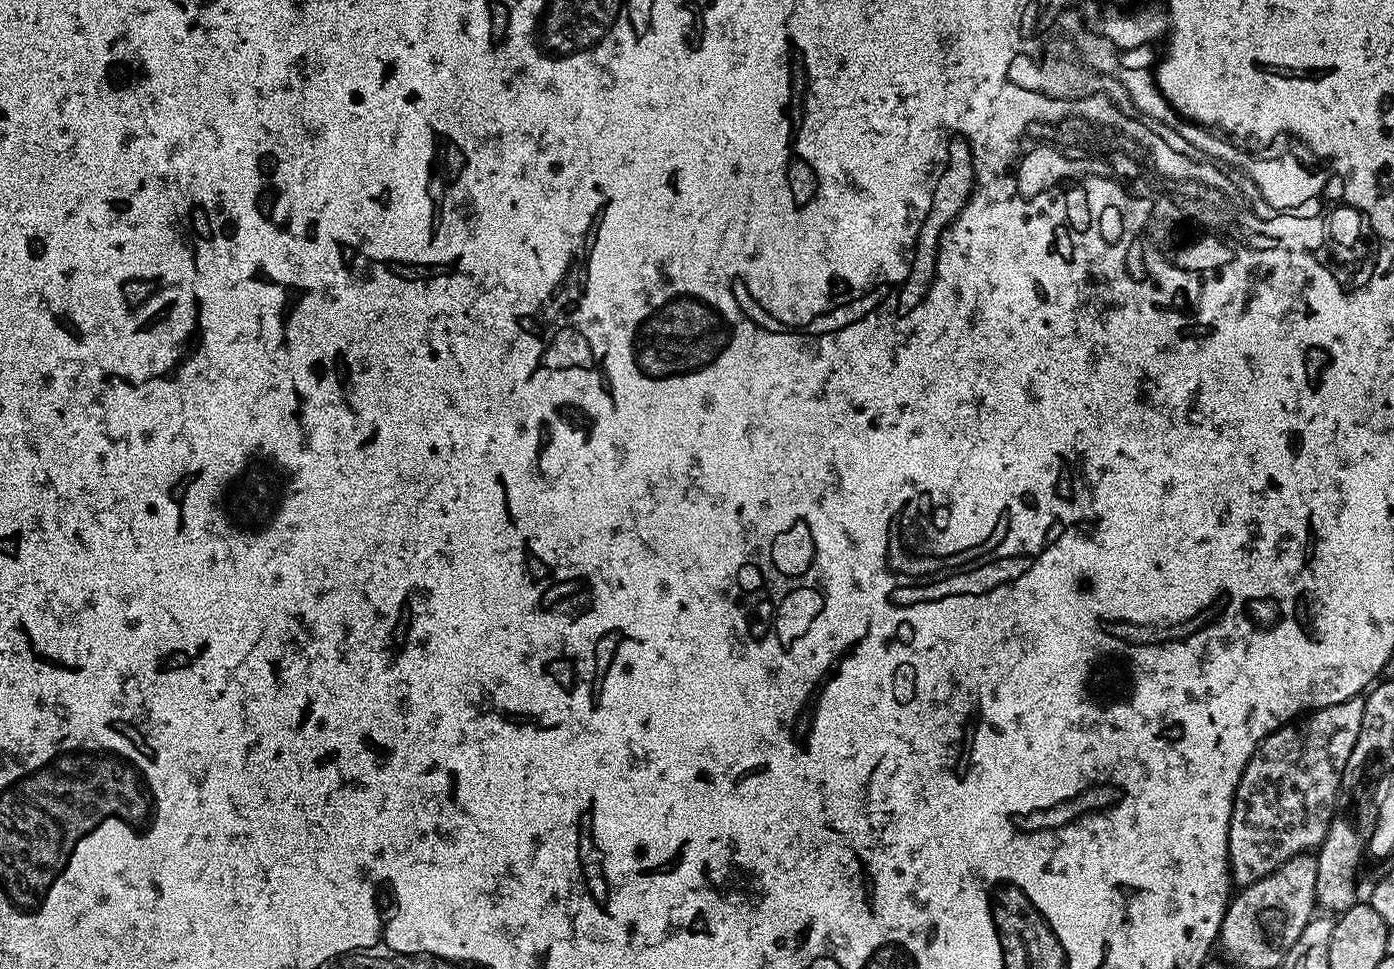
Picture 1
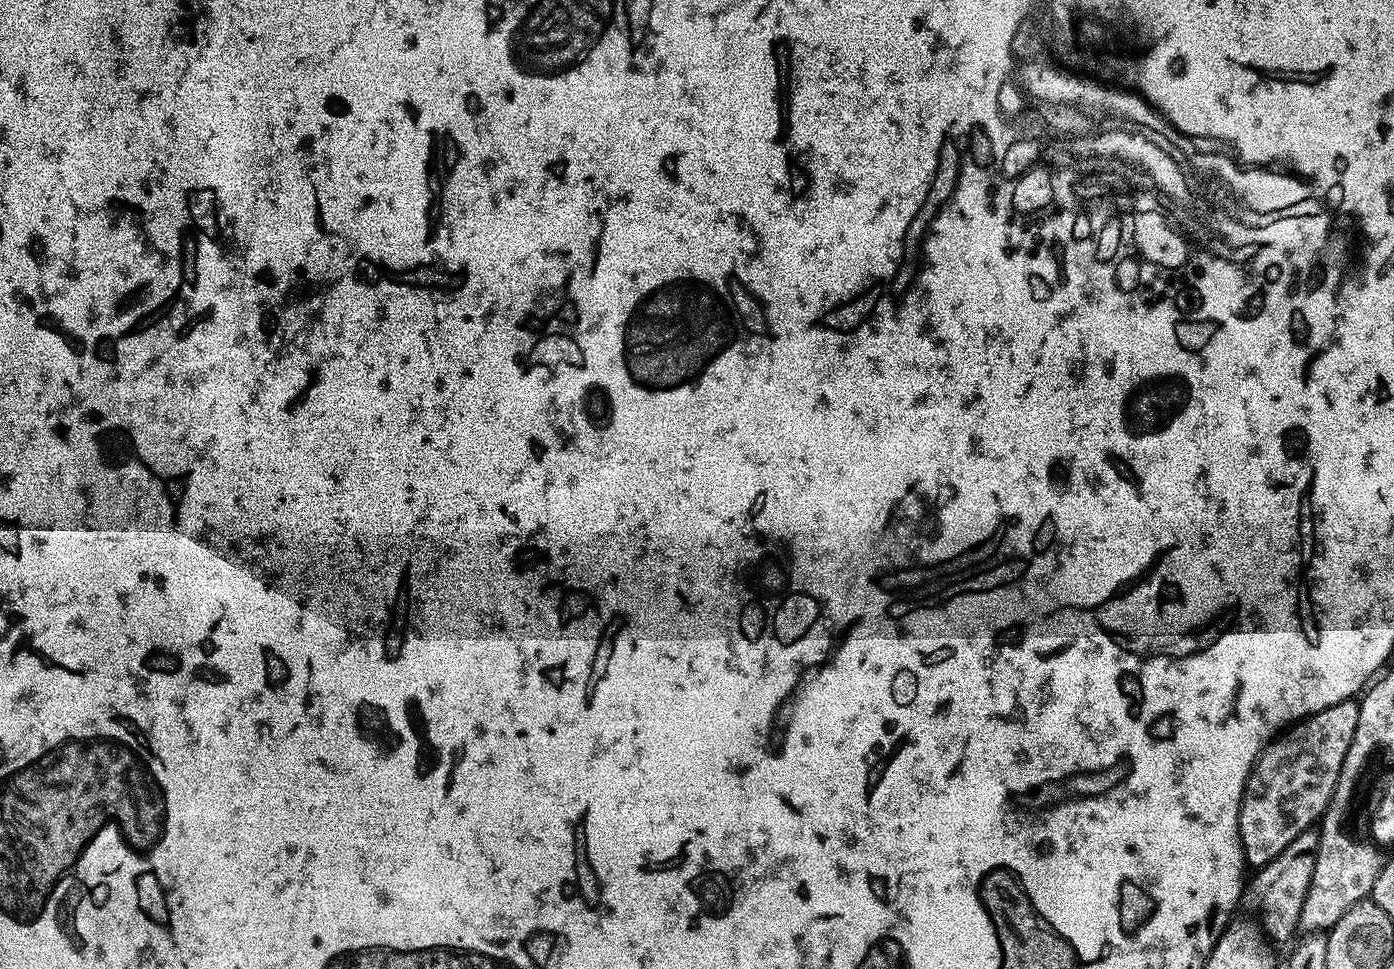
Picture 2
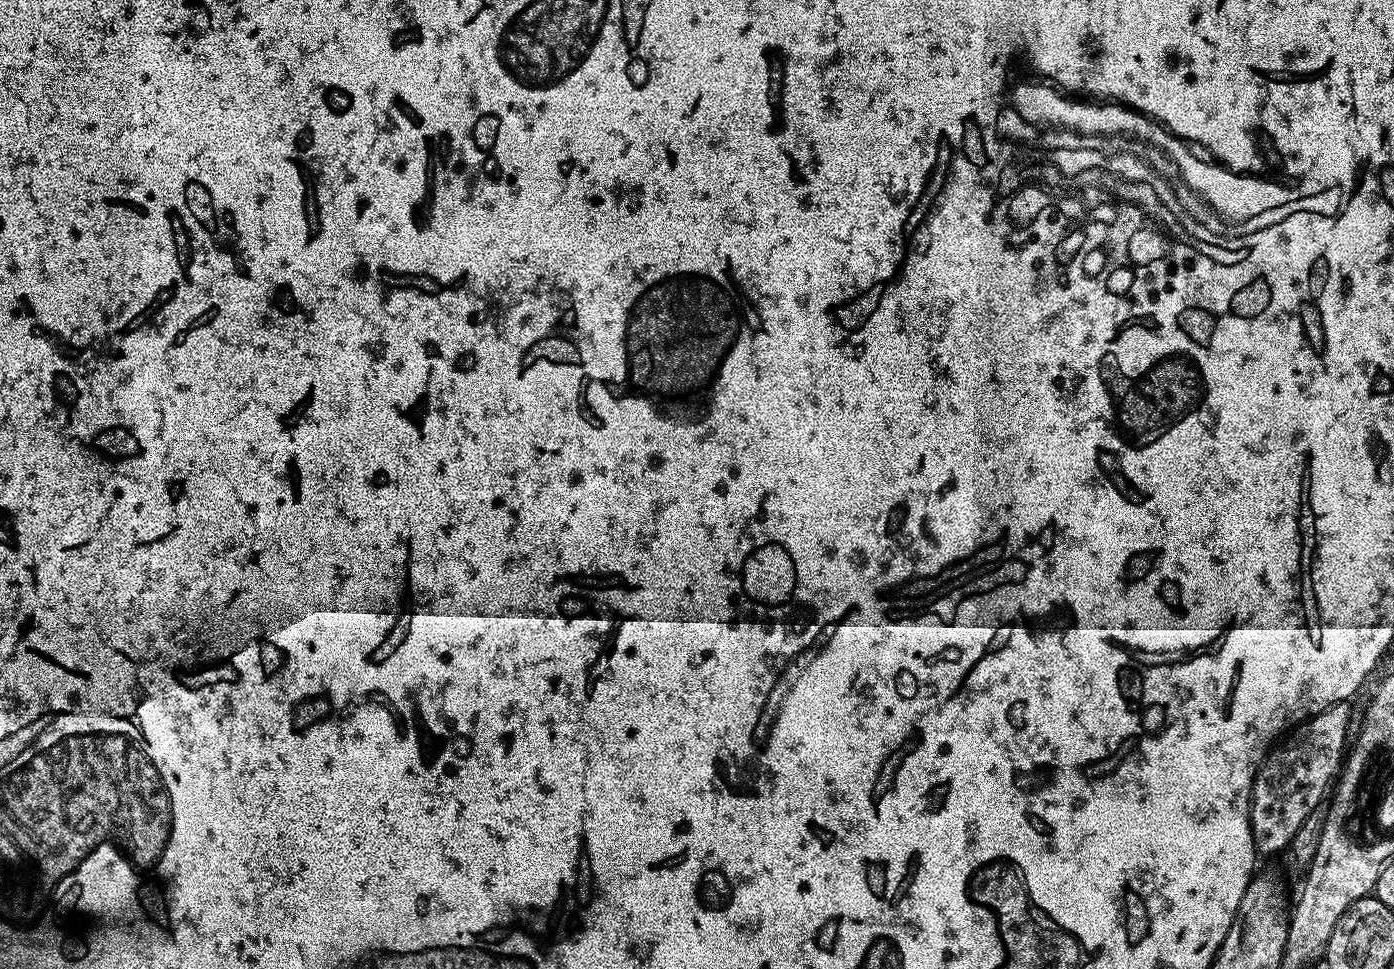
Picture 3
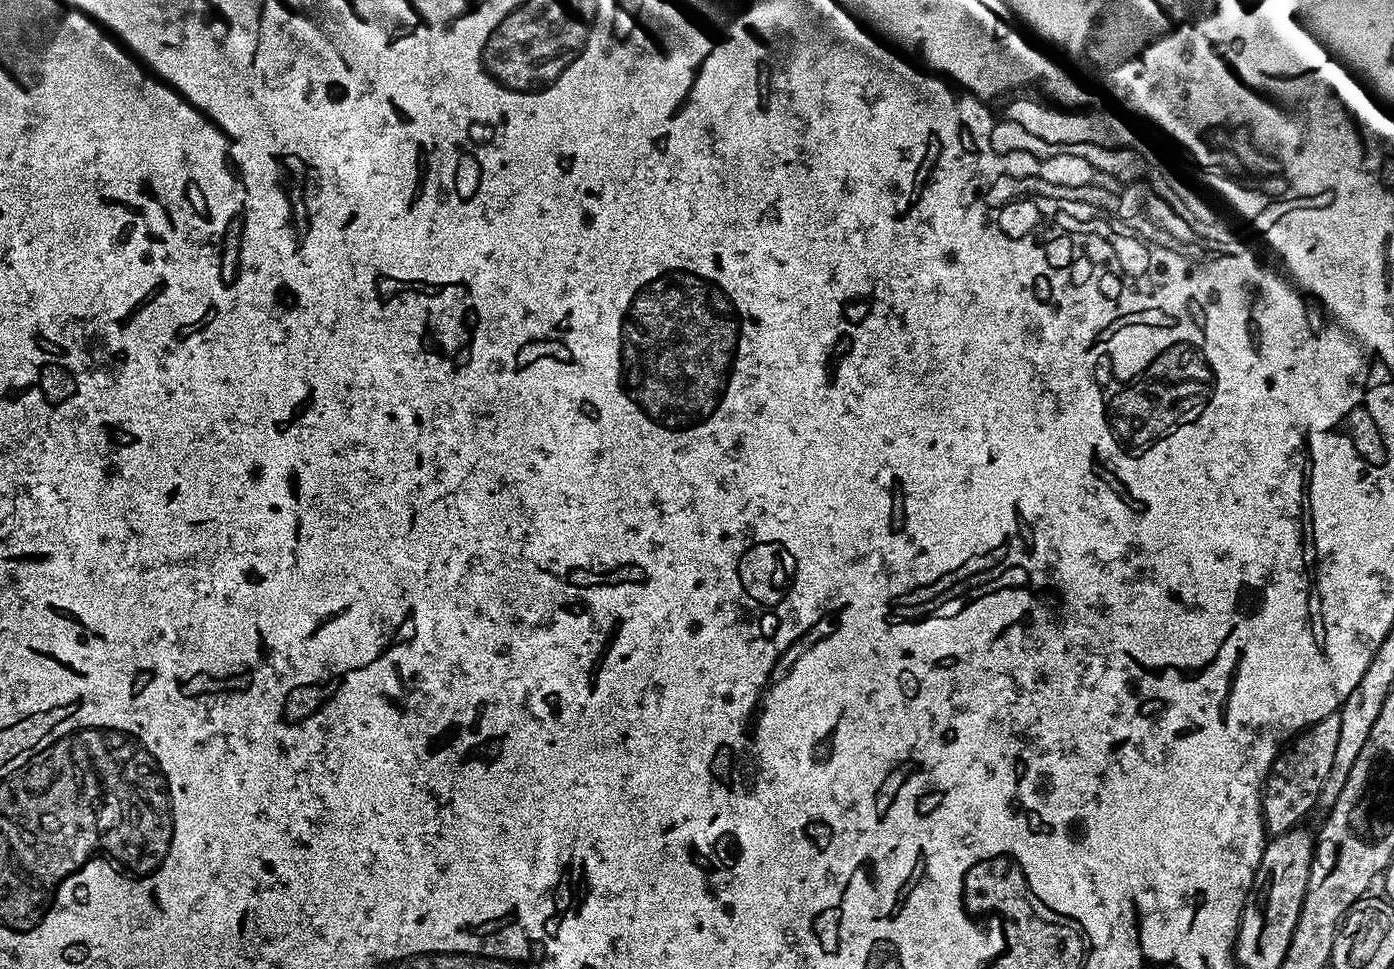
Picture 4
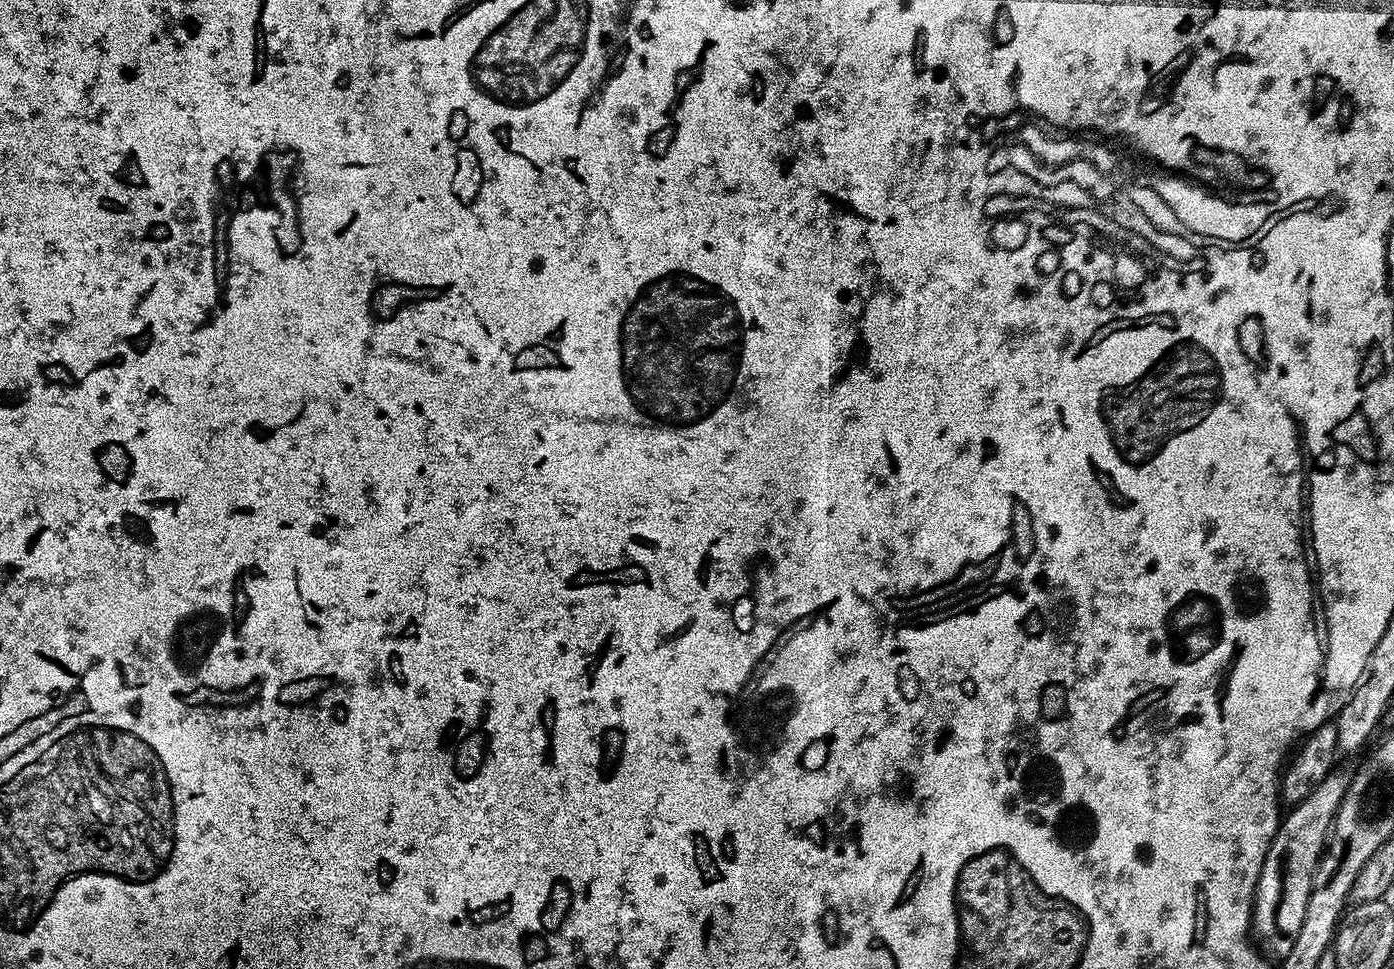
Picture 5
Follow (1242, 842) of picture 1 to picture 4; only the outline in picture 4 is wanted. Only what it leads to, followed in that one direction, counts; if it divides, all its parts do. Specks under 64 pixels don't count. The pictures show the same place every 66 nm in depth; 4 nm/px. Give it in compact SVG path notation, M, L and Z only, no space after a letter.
M1340 713L1330 714L1293 736L1287 747L1276 757L1271 770L1268 771L1268 777L1264 779L1264 793L1260 795L1264 826L1269 837L1289 832L1303 821L1300 819L1308 811L1316 808L1322 782L1326 782L1330 766L1334 766L1334 750L1338 747L1341 727Z

